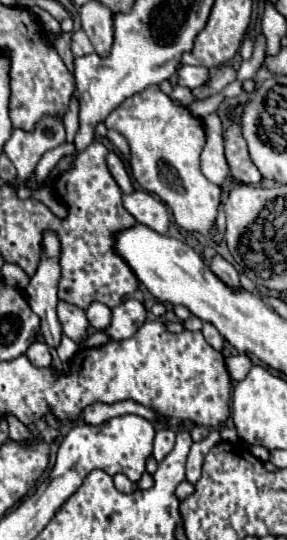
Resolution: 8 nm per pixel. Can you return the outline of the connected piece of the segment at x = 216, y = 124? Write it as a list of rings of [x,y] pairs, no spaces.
[[[207,116],[207,144],[201,154],[201,170],[207,180],[217,186],[225,186],[229,182],[229,164],[223,152],[223,122],[219,116]]]

